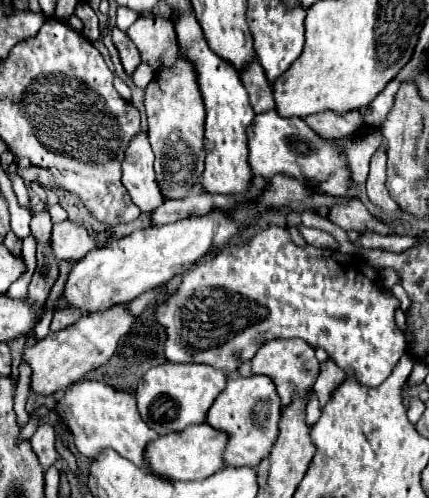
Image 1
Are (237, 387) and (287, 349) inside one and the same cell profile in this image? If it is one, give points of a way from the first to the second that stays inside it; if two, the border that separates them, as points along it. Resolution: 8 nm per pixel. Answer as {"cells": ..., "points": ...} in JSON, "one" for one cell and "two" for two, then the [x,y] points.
{"cells":"two","points":[[238,375],[241,377],[264,375],[268,376],[269,379],[272,379],[272,382],[276,385],[277,395],[280,397],[281,400],[282,410]]}

